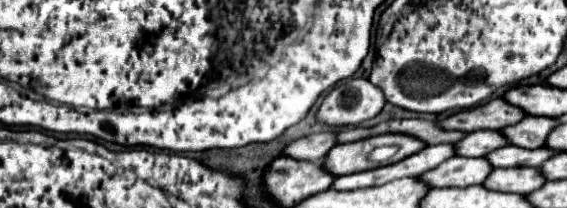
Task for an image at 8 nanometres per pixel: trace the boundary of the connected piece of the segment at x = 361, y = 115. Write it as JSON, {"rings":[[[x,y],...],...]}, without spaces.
{"rings":[[[350,78],[324,96],[316,120],[328,126],[356,126],[380,114],[384,104],[382,90],[372,86],[370,80]]]}

